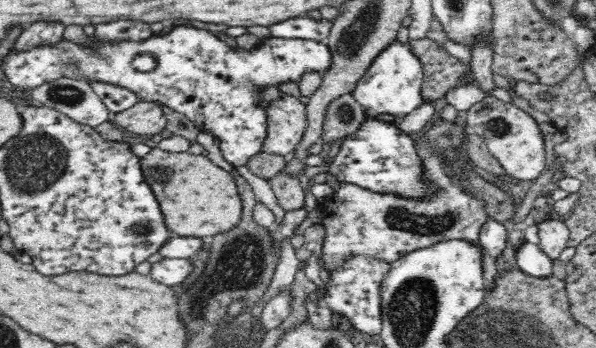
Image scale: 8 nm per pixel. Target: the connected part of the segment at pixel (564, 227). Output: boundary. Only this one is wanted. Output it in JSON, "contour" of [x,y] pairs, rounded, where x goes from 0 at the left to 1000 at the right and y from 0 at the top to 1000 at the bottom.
{"contour":[[[930,618],[906,629],[899,641],[903,707],[930,747],[951,707],[955,687],[953,647]]]}

